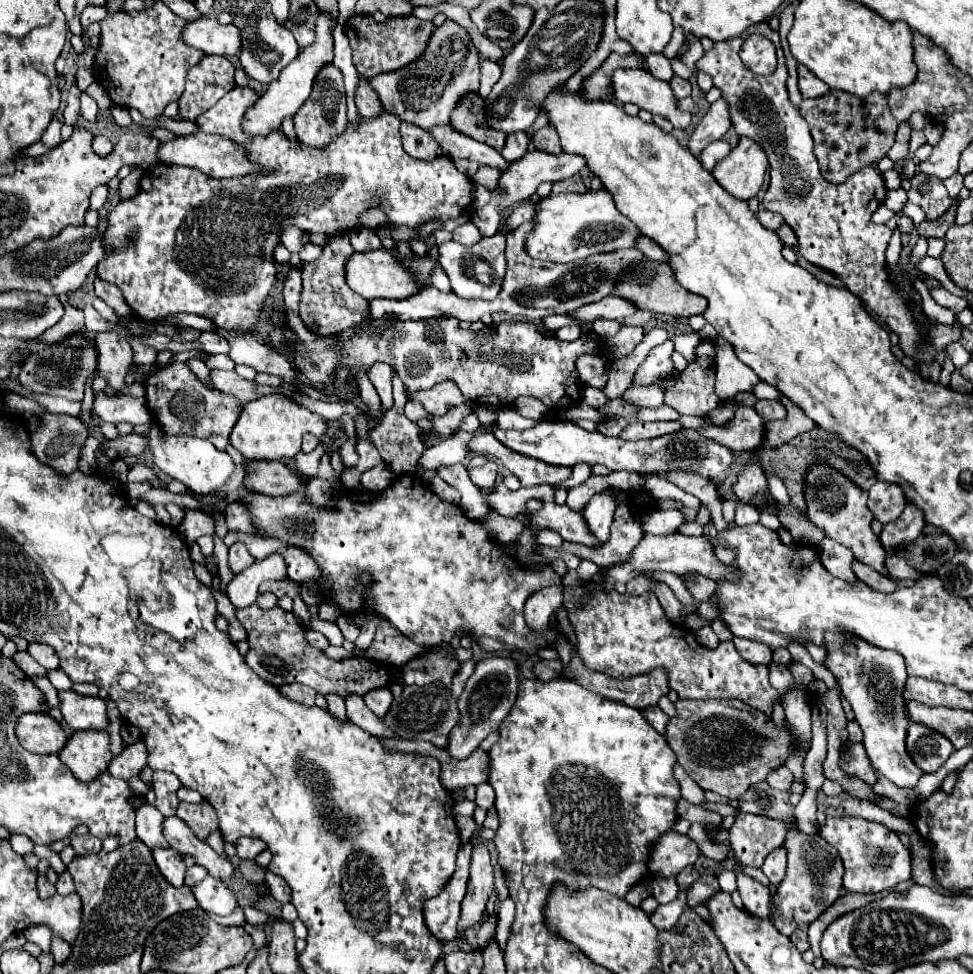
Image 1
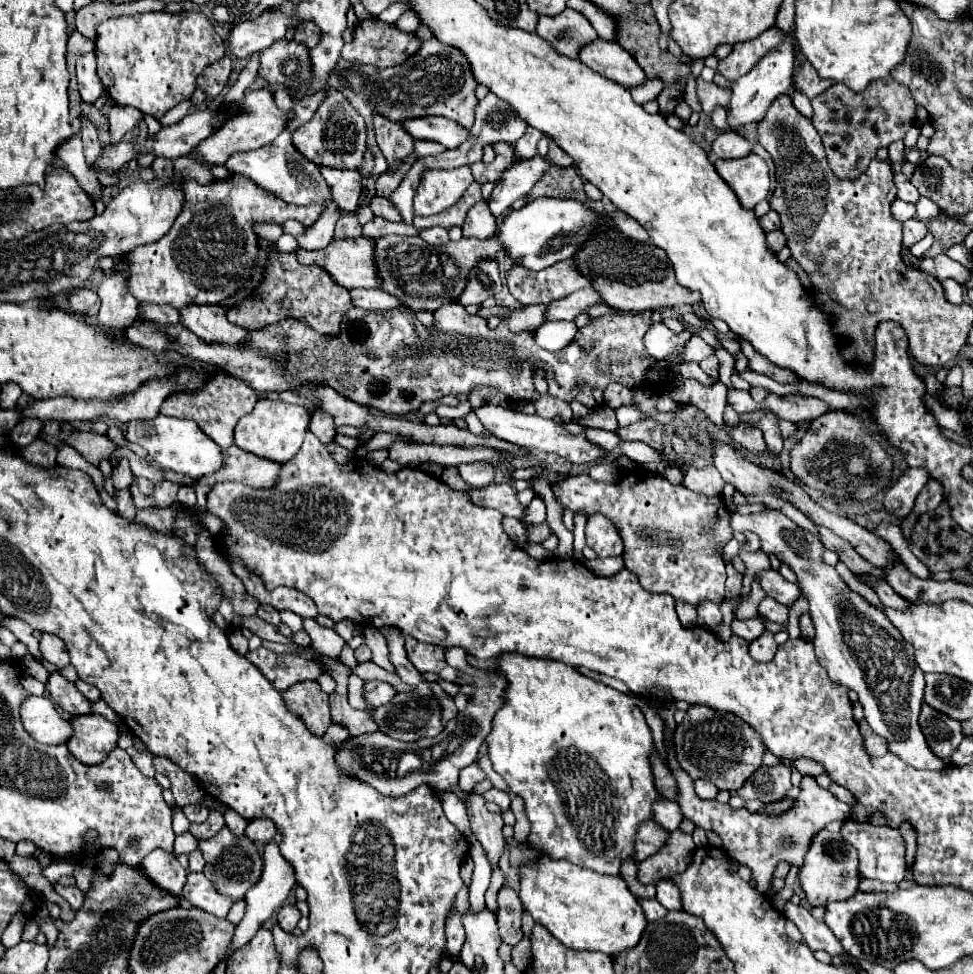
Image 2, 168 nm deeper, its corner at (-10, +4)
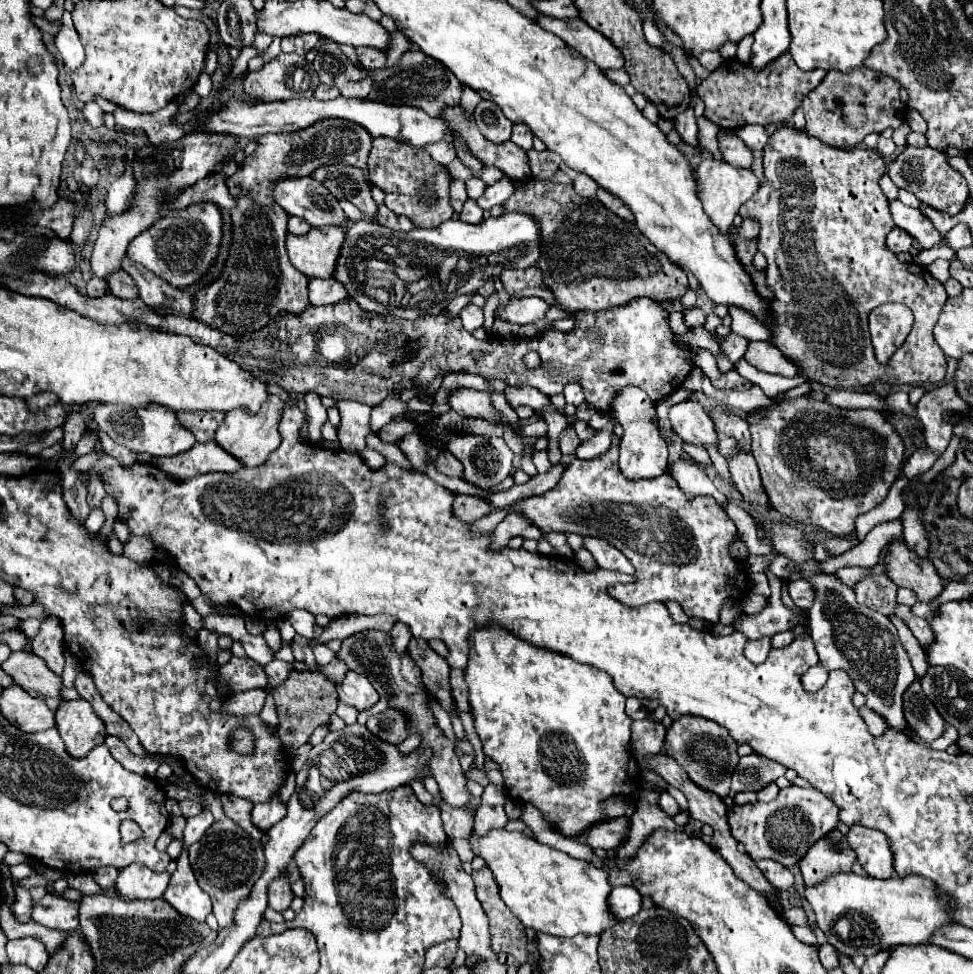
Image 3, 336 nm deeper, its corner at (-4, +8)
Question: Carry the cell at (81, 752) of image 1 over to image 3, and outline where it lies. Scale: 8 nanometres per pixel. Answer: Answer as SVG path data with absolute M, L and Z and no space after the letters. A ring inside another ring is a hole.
M62 700L56 710L56 726L66 744L66 752L74 758L86 756L106 738L106 726L86 700Z

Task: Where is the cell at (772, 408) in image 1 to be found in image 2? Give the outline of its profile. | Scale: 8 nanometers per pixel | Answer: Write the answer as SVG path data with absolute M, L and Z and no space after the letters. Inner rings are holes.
M770 394L760 404L760 408L772 410L782 420L790 422L808 422L830 410L830 406L824 400L814 396L776 396L776 394Z

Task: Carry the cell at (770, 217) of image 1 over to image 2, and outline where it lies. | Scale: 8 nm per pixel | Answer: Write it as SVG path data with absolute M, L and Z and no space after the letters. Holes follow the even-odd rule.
M770 210L768 214L764 214L764 216L760 218L760 226L762 226L764 232L778 230L778 228L780 228L780 218L778 218L778 214L776 214L774 210Z

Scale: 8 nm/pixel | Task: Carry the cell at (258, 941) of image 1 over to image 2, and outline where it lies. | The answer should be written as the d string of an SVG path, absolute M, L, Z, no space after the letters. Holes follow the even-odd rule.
M258 818L258 820L252 820L248 822L246 826L246 834L250 836L250 840L254 842L262 842L262 844L268 844L274 840L276 836L276 824L270 820L270 818Z

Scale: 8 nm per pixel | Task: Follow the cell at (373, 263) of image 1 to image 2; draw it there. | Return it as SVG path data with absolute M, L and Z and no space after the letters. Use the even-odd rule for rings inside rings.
M360 236L360 238L342 238L342 240L332 240L324 250L308 251L304 248L298 248L296 252L298 262L306 266L319 266L323 268L332 279L340 286L346 286L347 289L355 288L380 288L382 282L376 276L376 266L374 266L374 242Z

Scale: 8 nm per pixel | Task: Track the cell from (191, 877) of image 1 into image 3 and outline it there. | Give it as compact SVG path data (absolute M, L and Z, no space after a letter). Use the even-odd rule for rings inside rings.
M200 812L198 816L190 818L184 830L184 838L182 838L182 842L186 844L184 848L188 848L190 844L196 844L204 836L204 832L210 828L212 822L214 822L214 816L210 812Z

